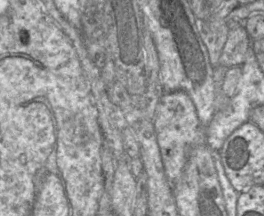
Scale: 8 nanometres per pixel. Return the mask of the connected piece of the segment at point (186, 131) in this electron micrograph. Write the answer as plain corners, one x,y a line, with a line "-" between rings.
183,91
163,93
156,106
153,125
165,175
173,184
182,174
190,150
206,145
206,128
198,118
192,99

